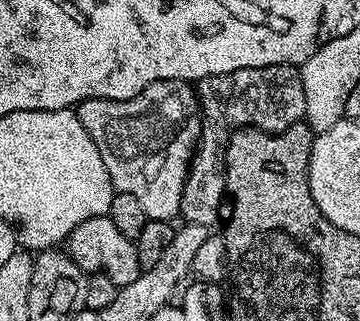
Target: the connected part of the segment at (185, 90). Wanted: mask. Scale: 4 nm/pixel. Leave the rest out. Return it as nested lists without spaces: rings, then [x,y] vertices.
[[[156,80],[148,84],[136,96],[128,100],[108,100],[93,98],[78,103],[76,113],[84,132],[92,136],[92,144],[100,151],[100,160],[108,168],[115,191],[128,196],[136,196],[140,208],[144,208],[147,219],[151,222],[170,222],[179,217],[181,194],[184,192],[187,155],[197,133],[197,118],[194,118],[193,98],[190,96],[191,83],[176,80]]]

